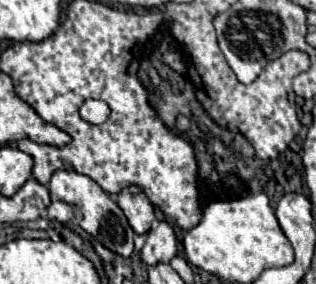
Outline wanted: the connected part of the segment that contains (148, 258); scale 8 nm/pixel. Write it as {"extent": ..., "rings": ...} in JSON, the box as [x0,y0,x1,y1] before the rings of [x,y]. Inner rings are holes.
{"extent":[141,221,177,265],"rings":[[[157,221],[147,233],[147,241],[141,251],[141,259],[147,265],[169,263],[177,253],[175,231],[167,221]]]}

